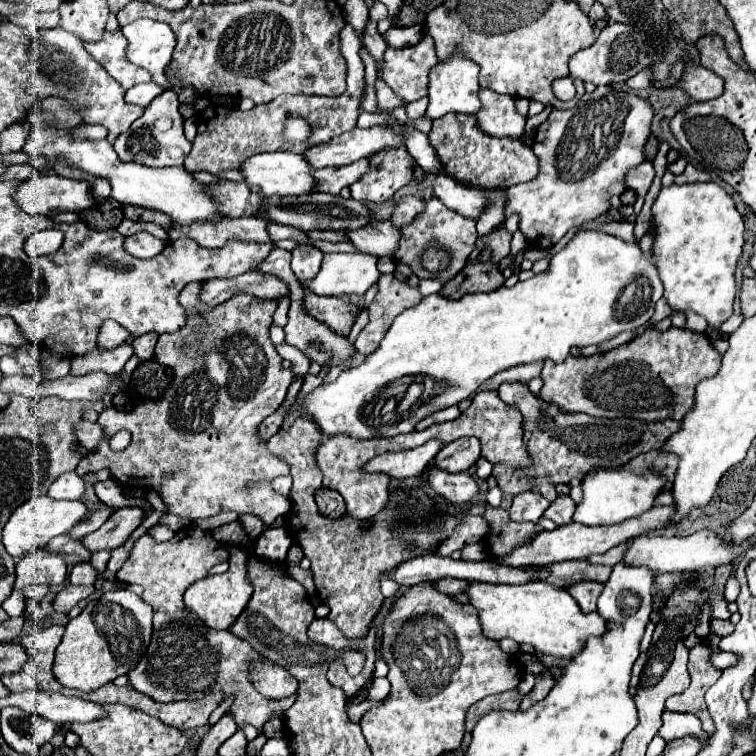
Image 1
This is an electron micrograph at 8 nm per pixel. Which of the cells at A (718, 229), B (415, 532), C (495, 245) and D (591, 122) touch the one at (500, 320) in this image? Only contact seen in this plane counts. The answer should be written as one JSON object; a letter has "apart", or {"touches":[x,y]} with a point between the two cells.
{"A":{"touches":[659,275]},"B":{"touches":[314,424]},"C":"apart","D":{"touches":[608,233]}}

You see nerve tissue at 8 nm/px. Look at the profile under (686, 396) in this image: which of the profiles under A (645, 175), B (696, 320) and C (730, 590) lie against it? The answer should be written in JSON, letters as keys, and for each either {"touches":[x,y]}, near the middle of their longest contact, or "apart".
{"A":"apart","B":{"touches":[694,330]},"C":"apart"}

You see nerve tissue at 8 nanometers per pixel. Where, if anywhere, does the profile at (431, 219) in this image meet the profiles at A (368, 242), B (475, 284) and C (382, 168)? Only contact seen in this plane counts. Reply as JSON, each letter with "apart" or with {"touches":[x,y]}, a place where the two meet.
{"A":{"touches":[399,241]},"B":{"touches":[456,273]},"C":"apart"}

